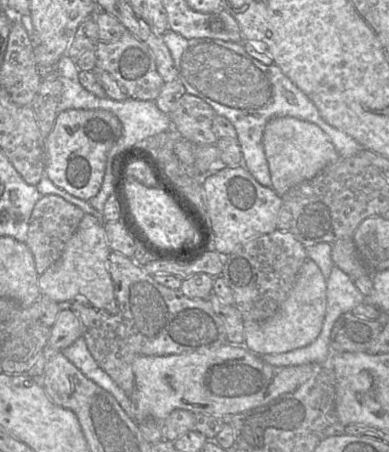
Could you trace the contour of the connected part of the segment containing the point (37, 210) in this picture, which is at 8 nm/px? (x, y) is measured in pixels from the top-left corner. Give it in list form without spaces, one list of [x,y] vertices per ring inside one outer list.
[[[43,196],[35,204],[28,221],[27,236],[24,242],[34,256],[35,268],[39,275],[61,257],[84,215],[83,210],[59,196]]]

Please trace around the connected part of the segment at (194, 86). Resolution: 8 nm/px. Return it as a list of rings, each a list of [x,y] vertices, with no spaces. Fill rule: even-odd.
[[[174,31],[163,37],[170,50],[178,79],[186,93],[194,95],[222,117],[229,120],[237,133],[242,152],[242,166],[264,187],[271,187],[271,176],[263,148],[263,133],[267,123],[278,117],[293,117],[313,123],[330,138],[340,158],[359,154],[363,147],[354,138],[329,124],[315,104],[277,65],[265,65],[253,58],[238,42],[217,39],[187,39]]]

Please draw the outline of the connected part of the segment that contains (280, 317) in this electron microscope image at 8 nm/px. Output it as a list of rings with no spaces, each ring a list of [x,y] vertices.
[[[307,258],[296,282],[278,311],[269,319],[257,323],[244,323],[244,344],[253,353],[263,356],[280,354],[305,347],[320,334],[327,306],[327,278],[317,264]]]

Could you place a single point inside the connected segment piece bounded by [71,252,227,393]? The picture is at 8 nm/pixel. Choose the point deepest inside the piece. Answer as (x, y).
(149, 319)

